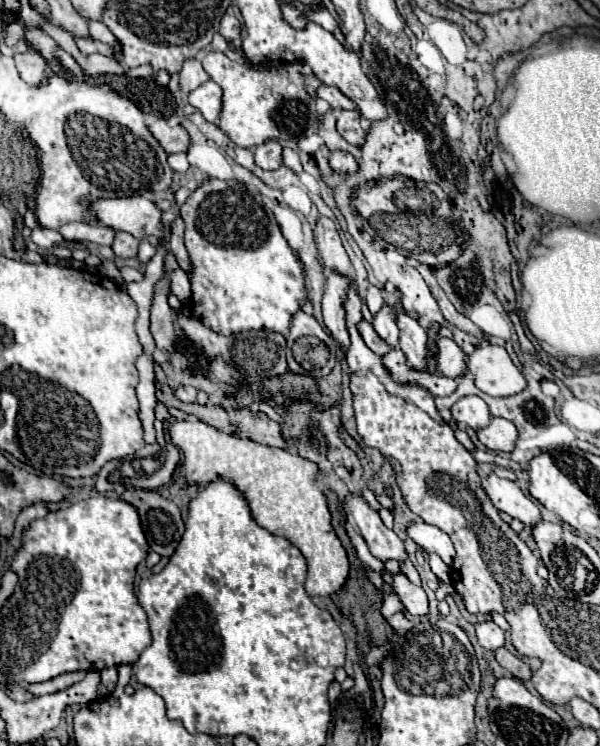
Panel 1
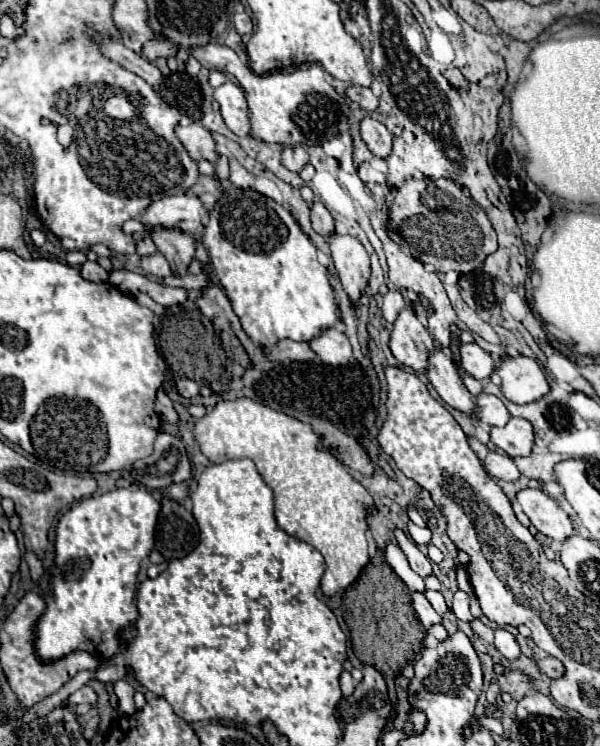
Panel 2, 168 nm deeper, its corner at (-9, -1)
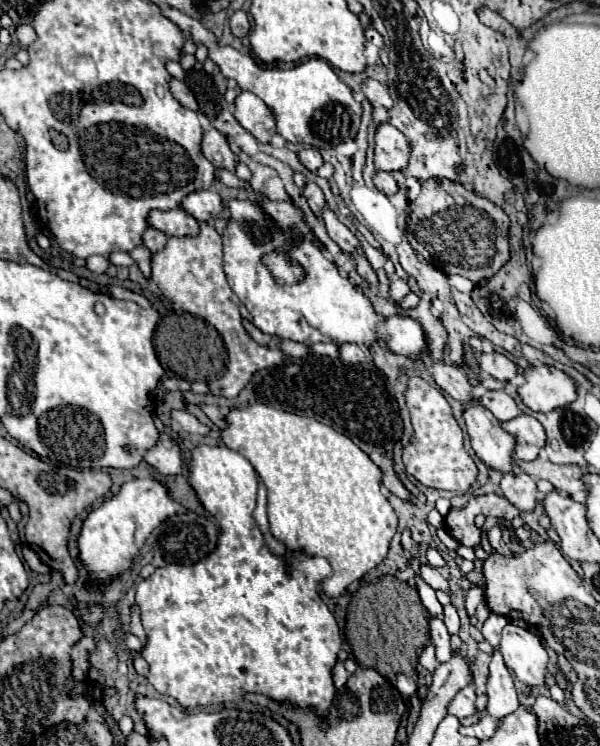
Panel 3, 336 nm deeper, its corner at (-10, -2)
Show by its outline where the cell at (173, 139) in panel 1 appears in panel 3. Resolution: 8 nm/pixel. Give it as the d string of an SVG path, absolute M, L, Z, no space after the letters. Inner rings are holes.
M210 128L204 132L202 142L200 142L200 150L216 168L226 168L226 170L234 172L234 166L236 166L234 154L228 148L226 136L220 134L218 130Z

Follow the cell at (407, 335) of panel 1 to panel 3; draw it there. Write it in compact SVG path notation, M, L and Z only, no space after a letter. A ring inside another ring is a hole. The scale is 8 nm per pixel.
M474 400L470 404L464 404L462 416L478 458L498 472L512 472L516 468L514 440L508 436L508 432L502 430L492 412Z

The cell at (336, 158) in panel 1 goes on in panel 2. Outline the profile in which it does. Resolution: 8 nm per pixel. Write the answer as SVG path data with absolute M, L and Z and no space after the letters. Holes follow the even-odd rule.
M363 163L359 167L359 177L365 181L365 183L377 183L377 184L386 184L386 175L382 173L382 177L378 177L377 171L371 169L369 163Z

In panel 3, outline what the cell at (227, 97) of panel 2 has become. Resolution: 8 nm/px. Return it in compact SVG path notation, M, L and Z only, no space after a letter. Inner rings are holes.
M240 92L234 100L234 118L244 130L248 130L258 142L270 142L276 134L276 124L272 124L272 114L268 106L252 92Z

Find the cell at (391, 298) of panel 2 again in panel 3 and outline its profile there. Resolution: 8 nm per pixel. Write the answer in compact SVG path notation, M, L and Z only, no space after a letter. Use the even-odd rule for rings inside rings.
M394 278L394 280L392 280L392 284L390 284L390 298L392 298L396 304L400 304L400 300L402 300L408 292L410 292L410 288L408 288L408 284L406 284L404 280L400 280L400 278Z

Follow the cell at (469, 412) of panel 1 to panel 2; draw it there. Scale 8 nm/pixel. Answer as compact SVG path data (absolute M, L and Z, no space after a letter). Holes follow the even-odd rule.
M481 393L477 395L477 405L479 405L479 411L477 411L477 419L485 425L497 425L497 427L503 427L507 421L509 421L509 411L505 407L505 403L495 397L495 395L487 395L487 393Z

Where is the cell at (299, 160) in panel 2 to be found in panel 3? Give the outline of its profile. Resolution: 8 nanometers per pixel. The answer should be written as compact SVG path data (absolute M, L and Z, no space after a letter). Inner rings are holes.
M302 148L300 152L298 152L298 158L300 158L300 162L310 170L310 172L316 172L320 166L322 166L322 156L320 156L320 152L316 150L316 148Z

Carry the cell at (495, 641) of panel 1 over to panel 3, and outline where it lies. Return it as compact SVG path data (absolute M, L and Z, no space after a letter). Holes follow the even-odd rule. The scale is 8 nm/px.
M508 624L502 630L500 652L506 666L514 670L516 678L524 686L532 688L536 684L544 684L548 654L538 636L530 634L526 628Z

